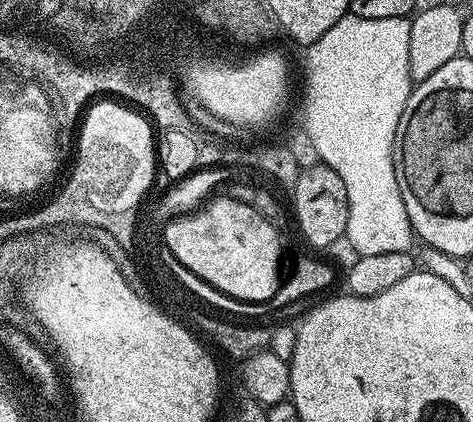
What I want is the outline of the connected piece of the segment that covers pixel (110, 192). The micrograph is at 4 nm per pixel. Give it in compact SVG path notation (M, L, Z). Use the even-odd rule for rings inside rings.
M110 98L93 101L81 117L73 160L68 180L51 202L60 202L64 194L72 194L80 202L92 202L108 218L108 226L124 226L128 218L139 221L140 186L148 180L145 170L156 162L156 132L141 111Z

